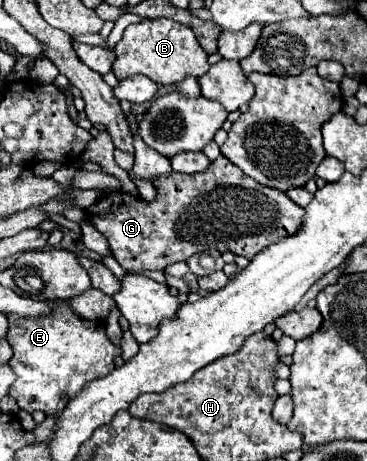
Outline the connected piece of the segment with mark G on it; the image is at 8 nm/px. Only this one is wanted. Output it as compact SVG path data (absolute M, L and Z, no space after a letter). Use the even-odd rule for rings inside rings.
M219 154L207 170L197 174L157 176L151 180L157 196L147 202L125 192L99 196L85 214L107 238L115 260L127 270L165 270L173 262L185 262L197 252L233 252L251 260L269 244L295 234L305 214L287 194L257 184L235 164Z

